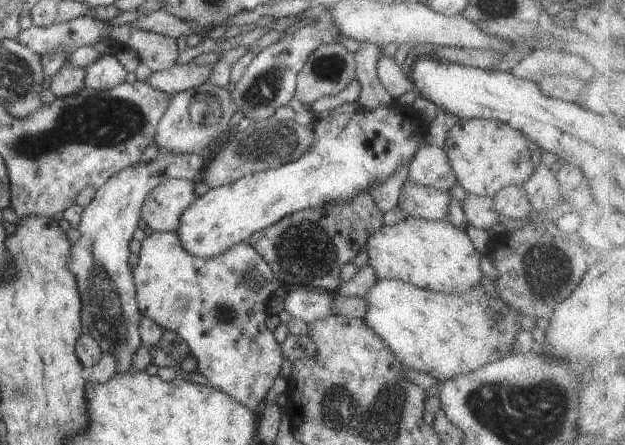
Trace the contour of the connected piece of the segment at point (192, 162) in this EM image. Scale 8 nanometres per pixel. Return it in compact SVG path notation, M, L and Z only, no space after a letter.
M160 151L154 160L139 161L111 176L101 188L97 189L95 198L89 203L89 206L84 208L81 224L78 228L81 238L71 246L73 252L69 254L67 268L77 280L77 288L79 288L79 296L81 296L82 323L87 326L88 334L91 334L99 342L101 352L105 352L105 354L109 352L109 354L115 356L117 373L133 371L135 352L142 346L139 332L139 322L141 322L142 314L137 304L136 288L133 280L134 269L129 266L129 255L131 254L129 242L131 242L133 233L137 229L143 203L153 188L162 182L167 182L169 179L196 181L202 176L206 165L207 161L197 153L171 154L171 152Z

